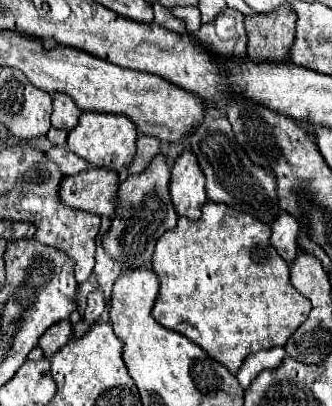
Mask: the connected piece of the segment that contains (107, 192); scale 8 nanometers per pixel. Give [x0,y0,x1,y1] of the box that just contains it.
[60,168,118,218]

